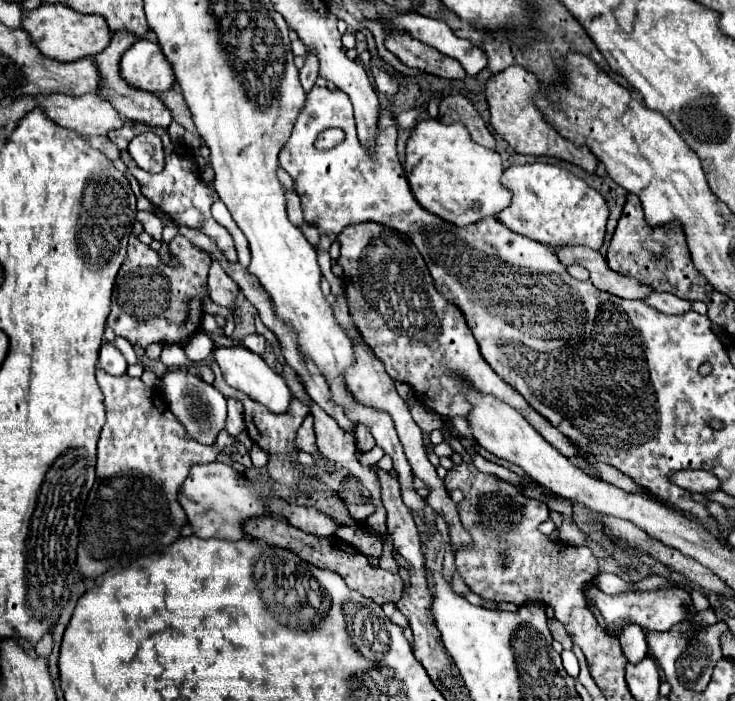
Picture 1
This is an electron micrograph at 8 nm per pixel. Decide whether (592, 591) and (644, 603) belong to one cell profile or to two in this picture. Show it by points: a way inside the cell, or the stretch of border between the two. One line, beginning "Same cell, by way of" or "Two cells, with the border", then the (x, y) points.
Same cell, by way of (619, 603), (639, 602)

